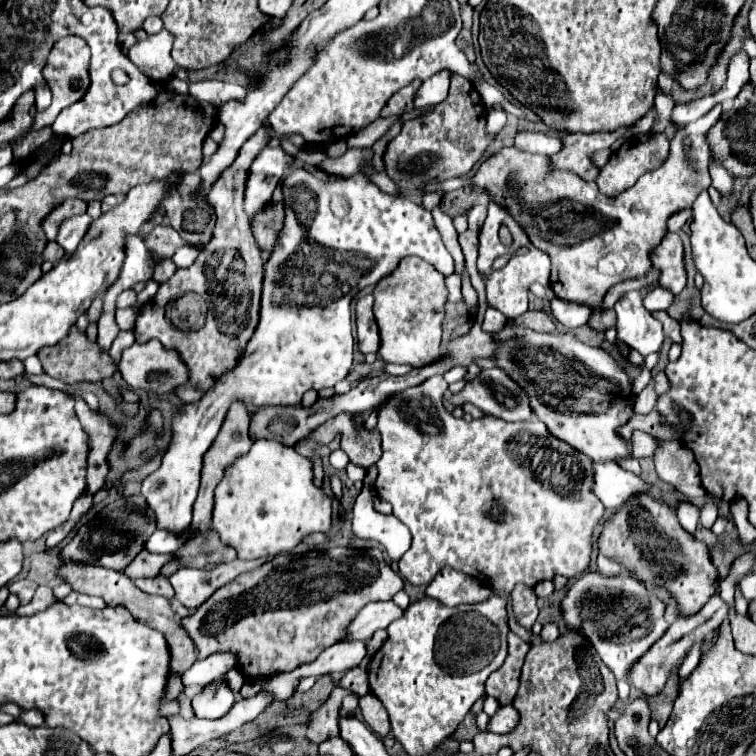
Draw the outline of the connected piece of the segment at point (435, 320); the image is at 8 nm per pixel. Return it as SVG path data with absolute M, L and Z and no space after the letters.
M408 256L398 264L398 270L390 272L390 276L384 276L376 288L374 288L374 318L380 328L380 350L378 356L384 362L392 364L412 364L414 368L426 366L434 360L438 360L444 352L440 350L442 344L442 320L446 316L444 304L446 304L446 284L444 276L424 260L418 260L418 256Z

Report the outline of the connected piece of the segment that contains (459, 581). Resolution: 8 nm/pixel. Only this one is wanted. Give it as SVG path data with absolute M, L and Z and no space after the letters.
M444 568L428 584L426 594L430 598L440 600L446 606L458 606L458 604L474 604L474 602L488 600L492 592L484 582L474 580L472 576L466 576L458 570Z

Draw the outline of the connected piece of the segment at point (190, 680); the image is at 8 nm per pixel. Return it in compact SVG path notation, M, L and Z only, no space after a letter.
M216 652L214 656L198 660L190 670L186 670L182 674L182 682L184 686L206 686L226 674L230 668L238 668L238 664L234 664L234 652Z

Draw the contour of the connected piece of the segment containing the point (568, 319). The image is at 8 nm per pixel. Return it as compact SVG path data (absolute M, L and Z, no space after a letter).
M554 300L552 304L552 314L558 322L562 322L564 326L570 326L570 328L576 328L576 326L582 326L588 322L588 308L584 304L570 304L570 302L564 302L564 300Z

